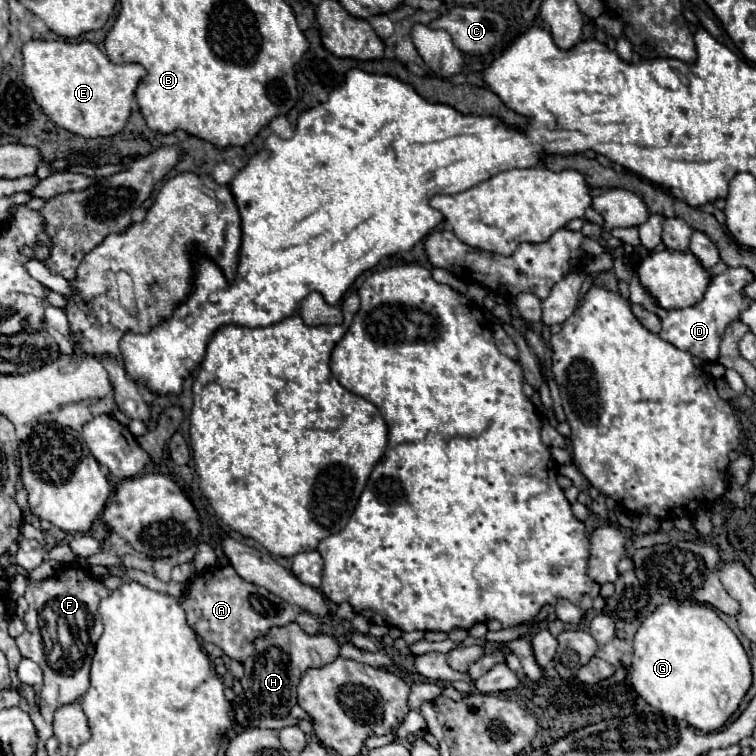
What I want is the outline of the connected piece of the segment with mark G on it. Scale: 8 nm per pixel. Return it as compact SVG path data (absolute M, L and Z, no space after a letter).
M692 600L670 601L656 608L634 636L634 658L629 667L629 681L634 691L642 696L652 708L686 720L690 726L702 732L720 730L728 718L738 710L742 698L752 686L752 666L736 634L728 624L714 612L712 606L698 604Z

